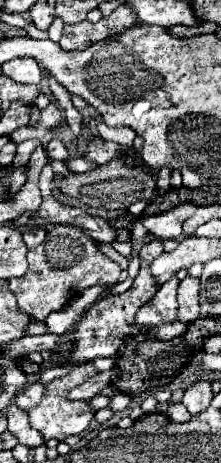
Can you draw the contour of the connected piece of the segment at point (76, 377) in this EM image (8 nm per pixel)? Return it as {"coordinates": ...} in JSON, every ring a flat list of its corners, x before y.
{"coordinates":[[86,366,86,368,78,368,74,370,72,374,68,376,62,376,58,380,52,380,48,386,46,386,46,392,44,392,44,398,38,406,34,406,30,412,28,412,28,418,30,418,30,424,32,428,36,428,46,440,48,438,56,438,56,440,64,440,66,436,70,434,80,434,82,430,88,428,94,412,88,410,88,404,86,402,74,402,74,400,68,400,66,398,66,392,78,384,82,384,88,376,96,374,96,370,92,366]]}

